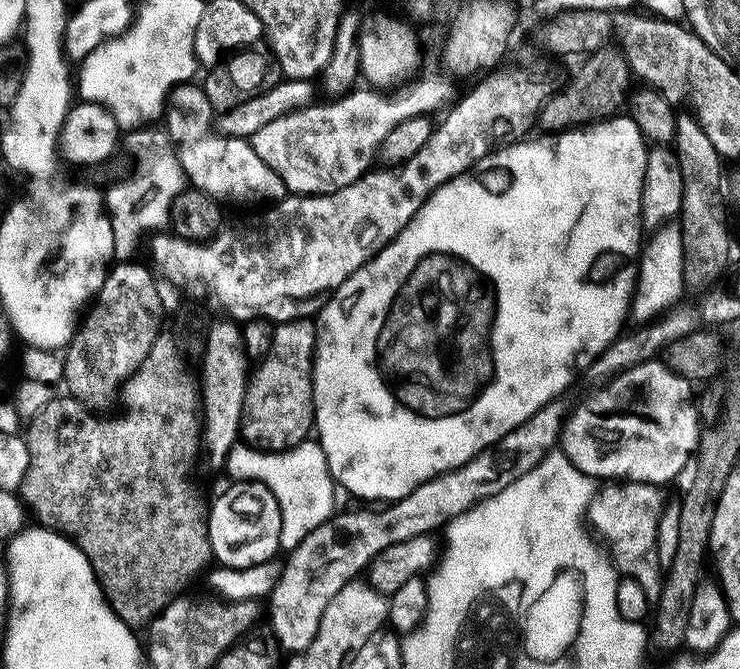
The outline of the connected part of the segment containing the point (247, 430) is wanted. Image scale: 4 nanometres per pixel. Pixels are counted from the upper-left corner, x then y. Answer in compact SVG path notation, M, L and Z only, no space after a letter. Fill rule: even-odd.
M311 319L288 320L273 327L269 352L255 365L247 379L239 435L249 448L284 452L309 439L314 428L312 361L315 354L316 325Z

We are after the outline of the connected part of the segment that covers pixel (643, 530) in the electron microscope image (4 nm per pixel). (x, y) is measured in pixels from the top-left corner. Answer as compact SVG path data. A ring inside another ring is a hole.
M640 481L608 482L604 489L593 495L586 513L591 527L608 539L607 551L617 569L640 585L642 591L656 594L662 583L662 562L656 553L656 535L660 513L666 507L666 500L660 497L661 489L654 484ZM636 516L636 524L632 519ZM636 528L636 540L632 540L632 531Z

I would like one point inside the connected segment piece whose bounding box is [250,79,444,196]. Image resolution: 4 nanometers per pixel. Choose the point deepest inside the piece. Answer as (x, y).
(314, 150)

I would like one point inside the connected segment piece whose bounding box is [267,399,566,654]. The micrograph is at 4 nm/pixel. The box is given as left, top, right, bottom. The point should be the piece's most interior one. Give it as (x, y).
(341, 548)

